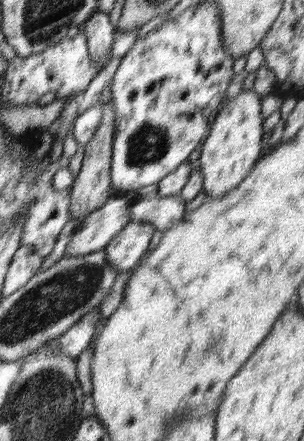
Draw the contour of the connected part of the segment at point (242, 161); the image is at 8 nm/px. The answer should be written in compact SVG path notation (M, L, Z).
M253 89L241 92L234 99L227 100L222 109L215 113L209 134L202 141L199 156L200 171L203 175L203 191L208 198L217 198L235 188L244 180L251 169L260 161L262 148L263 121L261 98Z

